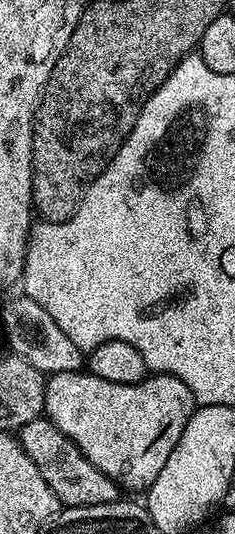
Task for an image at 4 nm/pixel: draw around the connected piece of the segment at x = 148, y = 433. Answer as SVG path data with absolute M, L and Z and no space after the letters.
M73 370L72 372L49 375L46 380L45 417L49 418L50 423L56 428L60 428L60 432L64 432L64 436L72 439L76 448L80 448L80 452L84 452L84 456L88 456L88 460L92 460L92 464L96 464L96 468L100 468L100 472L104 472L104 476L112 479L123 491L139 490L139 492L145 492L150 489L151 484L156 480L156 476L160 476L160 471L164 469L164 463L168 461L168 455L172 453L172 448L176 448L176 440L180 440L180 432L184 432L184 428L195 409L196 403L192 392L188 392L188 384L176 380L176 376L171 374L154 374L143 378L141 382L136 384L112 384L112 380L100 380L100 376L95 374Z

